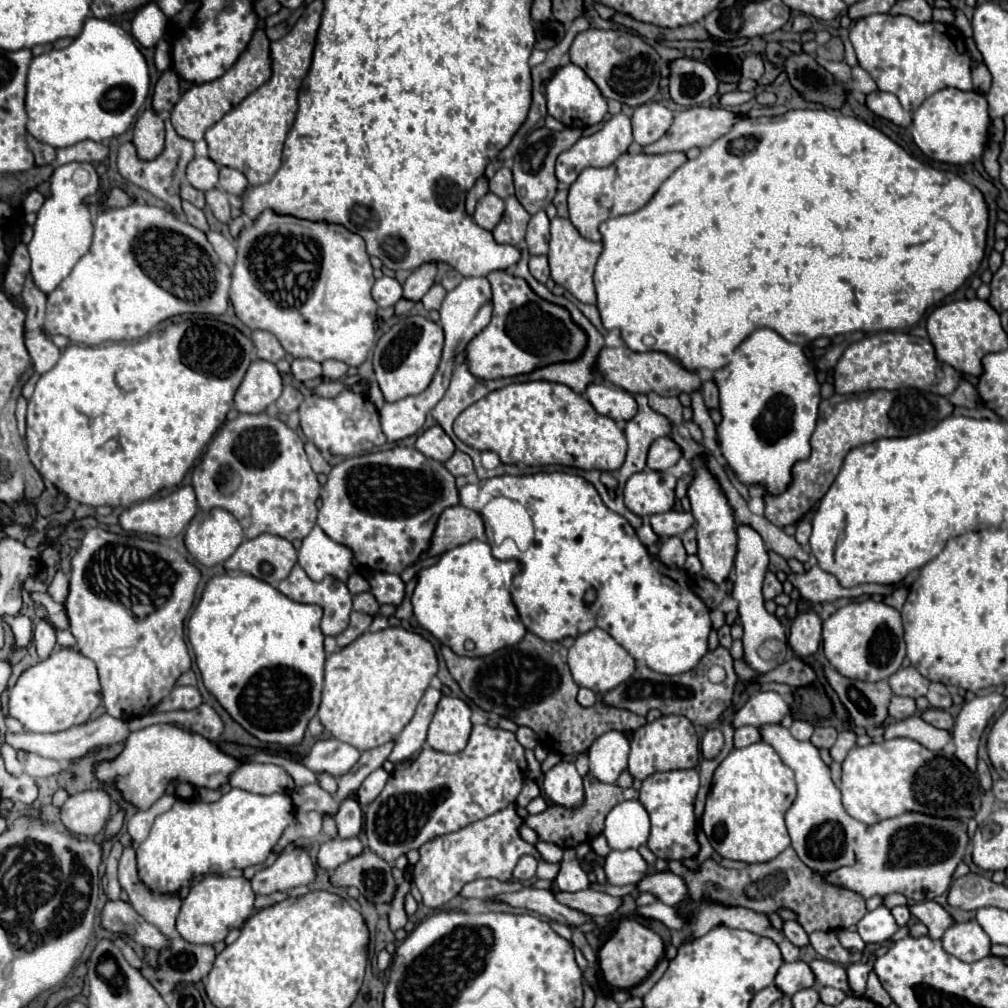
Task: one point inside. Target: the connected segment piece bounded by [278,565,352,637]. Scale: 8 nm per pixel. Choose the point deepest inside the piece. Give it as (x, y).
(331, 594)

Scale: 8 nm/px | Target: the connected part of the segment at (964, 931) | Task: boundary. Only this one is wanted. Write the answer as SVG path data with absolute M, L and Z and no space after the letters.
M976 921L954 923L944 931L942 947L946 953L972 963L990 955L990 937Z

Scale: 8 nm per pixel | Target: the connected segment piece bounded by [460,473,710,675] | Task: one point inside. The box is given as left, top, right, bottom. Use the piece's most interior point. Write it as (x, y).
(651, 610)

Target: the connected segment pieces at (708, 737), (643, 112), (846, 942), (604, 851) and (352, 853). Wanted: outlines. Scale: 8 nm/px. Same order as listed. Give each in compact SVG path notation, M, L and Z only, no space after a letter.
M718 727L708 729L706 735L702 737L702 755L704 755L706 759L712 759L712 757L716 757L716 755L720 753L722 745L724 745L722 731L720 731Z
M650 101L650 103L636 107L632 115L634 141L640 143L642 147L658 141L670 127L672 119L674 119L674 113L660 103Z
M840 929L840 931L838 931L838 937L840 937L840 943L842 943L846 949L858 949L858 951L864 949L864 941L862 941L856 933L850 933L850 931L846 931L846 929Z
M596 835L596 837L590 841L590 847L592 847L594 853L600 855L600 857L606 857L606 855L610 853L610 847L608 847L608 843L606 843L606 839L604 839L602 835Z
M328 839L320 845L318 851L318 865L326 871L336 869L338 865L342 865L344 861L360 855L364 851L362 841L360 839Z

